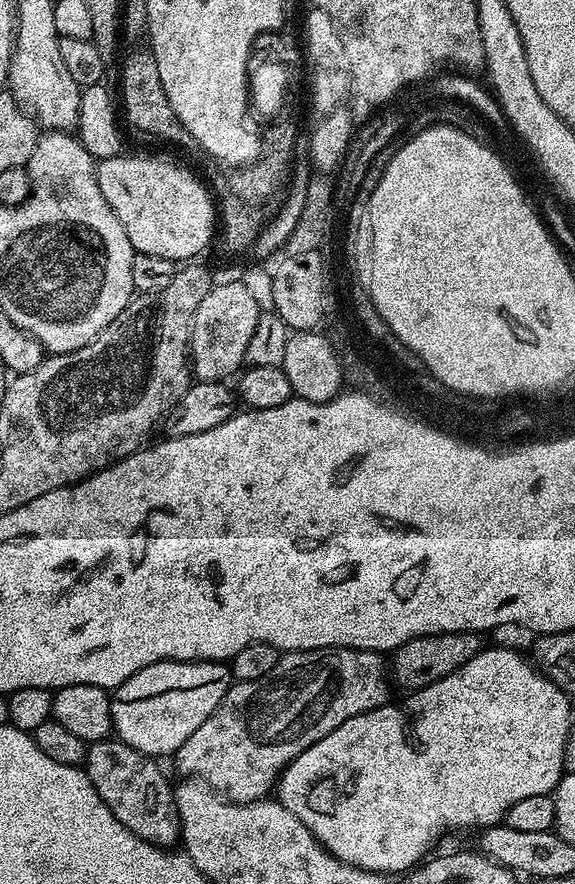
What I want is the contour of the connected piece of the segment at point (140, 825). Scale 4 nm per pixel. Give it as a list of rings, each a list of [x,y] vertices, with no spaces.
[[[109,738],[88,744],[88,754],[82,767],[102,802],[110,806],[114,818],[118,818],[122,826],[138,834],[138,838],[168,850],[175,845],[172,843],[180,840],[180,819],[173,785],[168,785],[163,770],[156,764],[159,763],[153,757],[143,756],[119,738]]]

